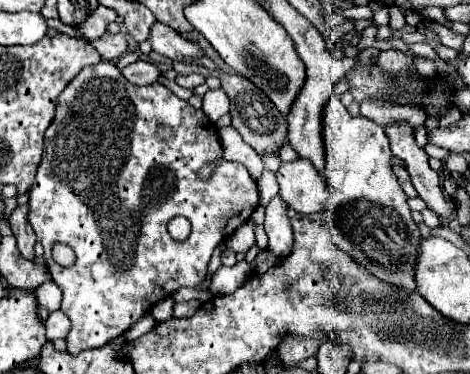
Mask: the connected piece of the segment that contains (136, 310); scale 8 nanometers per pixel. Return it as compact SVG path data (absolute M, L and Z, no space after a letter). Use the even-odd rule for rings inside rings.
M100 61L98 65L90 65L84 67L74 81L70 81L70 85L62 91L62 95L58 97L58 107L56 107L56 117L52 121L52 125L46 129L46 139L44 139L44 155L42 155L42 163L38 165L38 173L36 173L36 181L32 185L32 189L28 191L28 221L36 233L38 243L42 243L44 247L44 261L48 267L48 273L52 275L52 281L62 289L64 299L62 299L62 313L70 319L72 329L66 337L66 345L68 345L68 353L70 355L78 355L82 351L88 349L98 349L104 347L108 341L120 337L122 333L126 333L140 317L144 317L160 299L172 295L174 291L178 291L180 287L196 287L198 283L202 283L206 279L208 273L208 263L210 257L214 253L214 249L228 237L234 235L234 231L238 227L242 227L252 211L258 207L260 203L260 193L258 193L258 185L252 179L252 175L248 173L248 169L242 163L232 163L232 161L222 161L216 169L210 181L200 181L196 177L198 167L202 167L208 161L214 161L222 157L222 147L216 135L216 127L210 127L208 117L202 113L202 109L198 109L198 117L196 117L196 109L192 105L188 105L186 101L182 101L180 97L176 97L170 89L154 83L154 85L146 85L146 87L138 87L138 85L130 85L126 83L126 79L122 79L122 73L114 67L114 63L110 61ZM174 217L186 217L192 225L192 231L188 235L188 239L184 241L176 241L170 237L166 225L170 219ZM54 243L64 243L68 247L74 249L76 253L76 261L72 267L60 267L56 265L56 261L52 259L52 245Z

